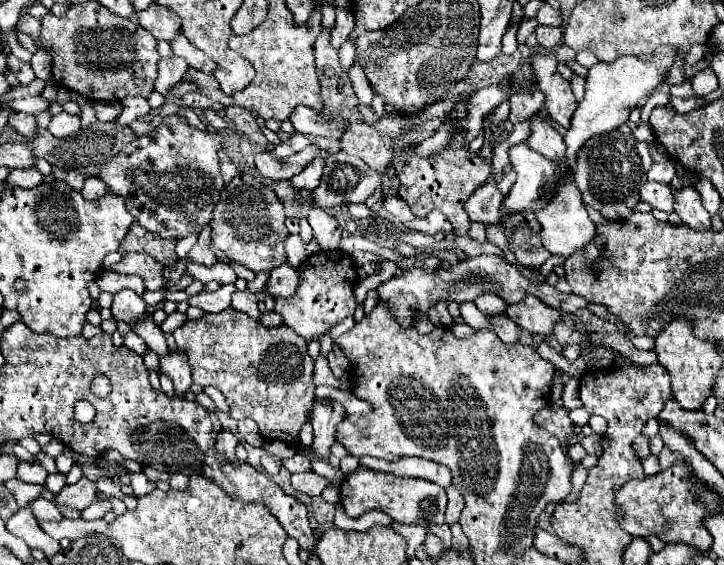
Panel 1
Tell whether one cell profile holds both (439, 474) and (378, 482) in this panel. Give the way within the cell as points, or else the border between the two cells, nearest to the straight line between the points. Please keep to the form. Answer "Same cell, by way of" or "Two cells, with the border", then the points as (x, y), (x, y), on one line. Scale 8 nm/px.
Two cells, with the border (360, 464), (375, 471), (392, 473), (396, 476), (426, 479), (431, 481), (431, 483), (444, 487), (446, 490)

